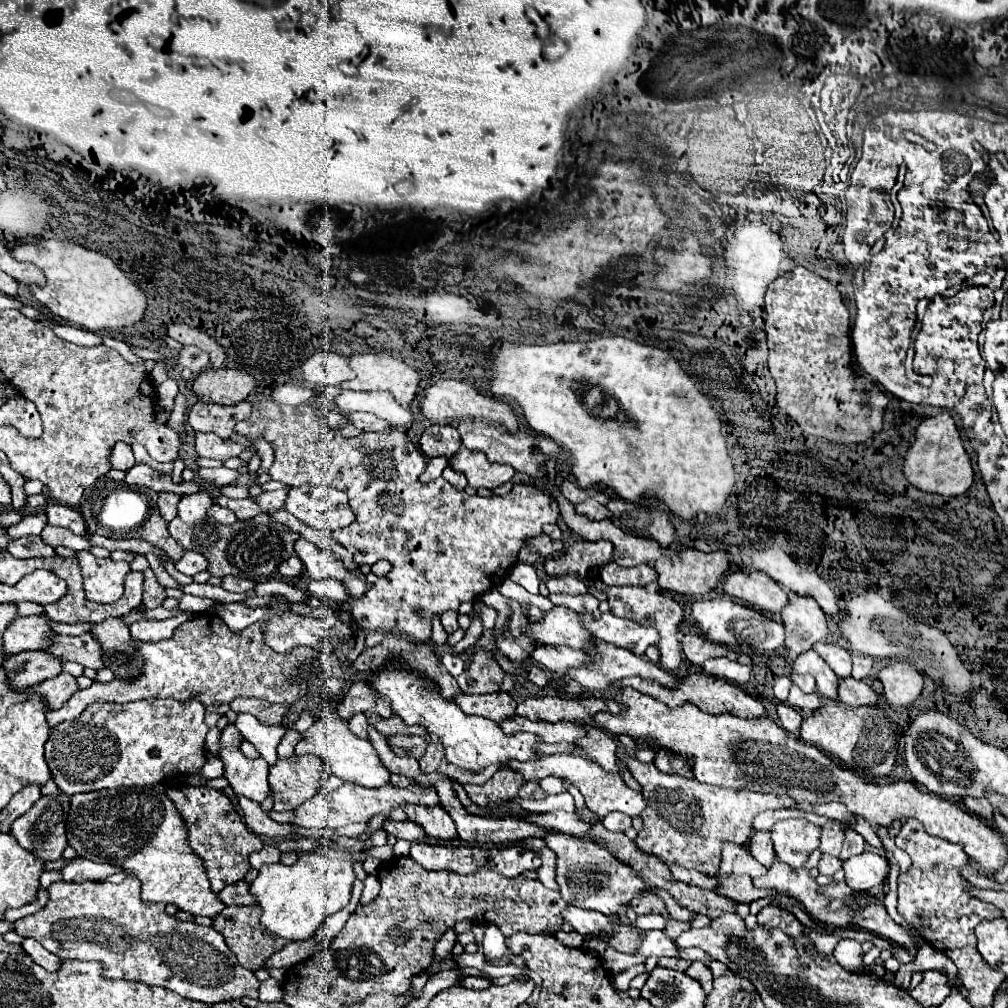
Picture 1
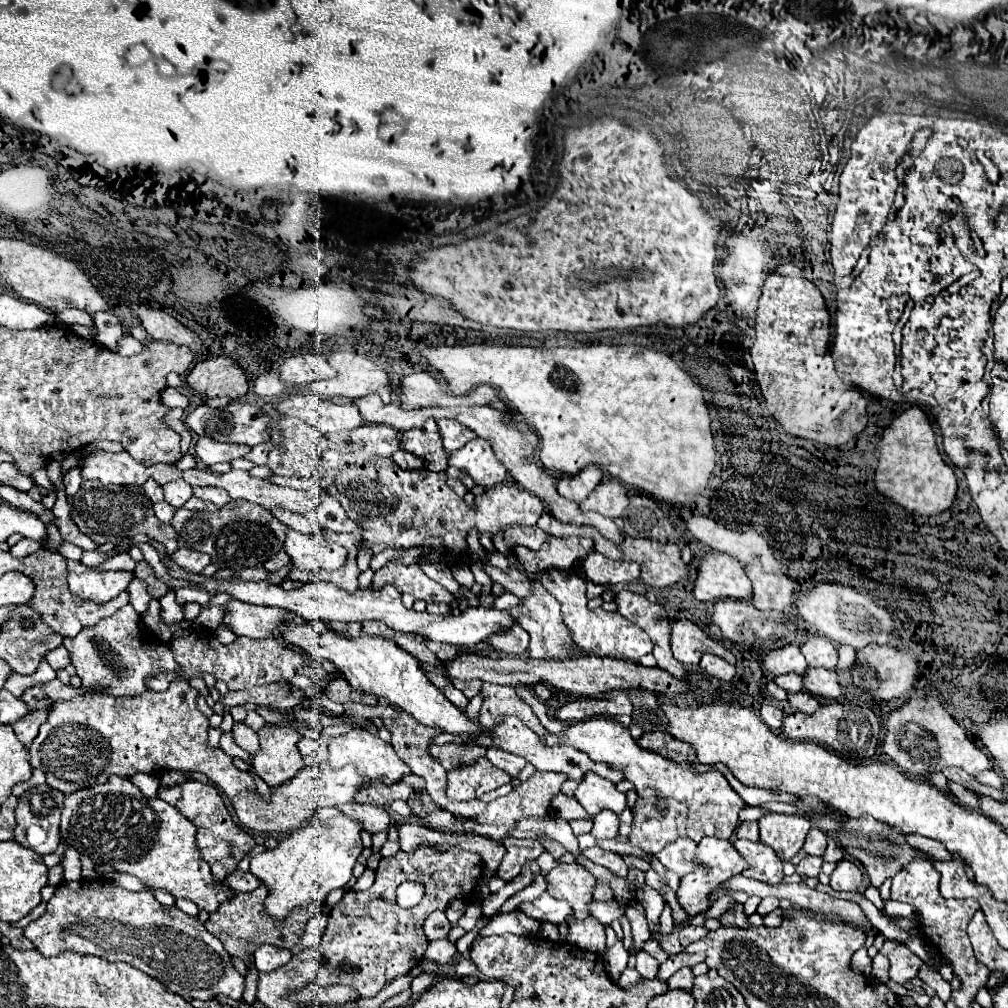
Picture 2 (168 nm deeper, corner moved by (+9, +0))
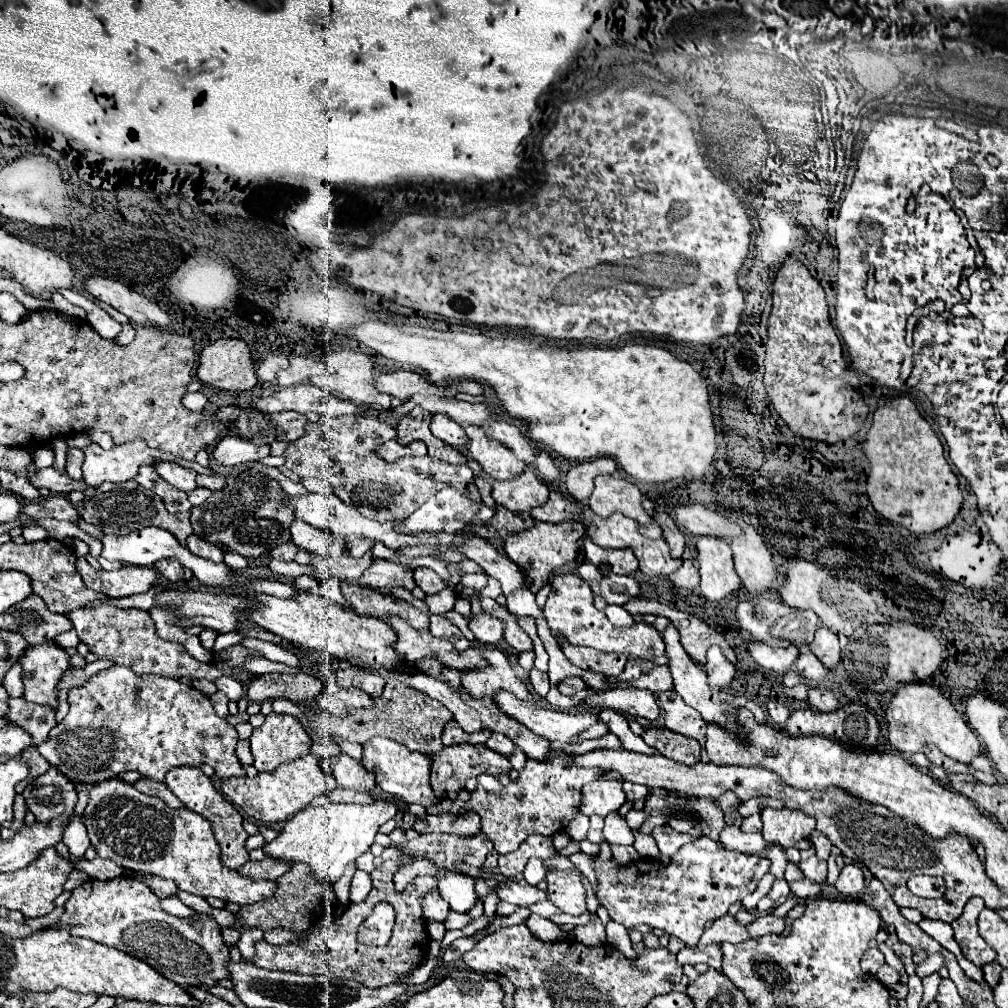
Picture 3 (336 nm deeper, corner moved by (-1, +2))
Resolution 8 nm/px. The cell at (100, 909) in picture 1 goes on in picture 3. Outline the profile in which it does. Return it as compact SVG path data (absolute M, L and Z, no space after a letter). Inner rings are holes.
M119 876L113 880L89 878L71 892L61 920L51 928L67 926L73 936L89 938L131 954L183 988L211 988L217 986L219 980L229 978L227 964L231 956L221 940L221 926L217 920L203 912L195 914L199 916L199 928L165 912L153 890L131 876Z

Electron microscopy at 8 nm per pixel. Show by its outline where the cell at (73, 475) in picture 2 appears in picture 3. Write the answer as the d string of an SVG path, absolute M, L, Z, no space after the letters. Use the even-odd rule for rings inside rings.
M69 448L67 450L66 471L74 480L82 479L82 466L85 462L85 454L81 448Z

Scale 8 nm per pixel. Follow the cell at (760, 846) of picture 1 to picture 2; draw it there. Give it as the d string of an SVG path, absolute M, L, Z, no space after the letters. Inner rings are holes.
M741 822L737 826L737 838L747 838L747 840L753 840L753 842L759 842L757 822Z

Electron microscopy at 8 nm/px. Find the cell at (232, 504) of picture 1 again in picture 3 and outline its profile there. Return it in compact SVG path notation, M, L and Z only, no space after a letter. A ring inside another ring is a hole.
M197 474L197 484L203 488L209 488L211 492L223 490L225 486L225 478L223 476L205 476L205 474Z

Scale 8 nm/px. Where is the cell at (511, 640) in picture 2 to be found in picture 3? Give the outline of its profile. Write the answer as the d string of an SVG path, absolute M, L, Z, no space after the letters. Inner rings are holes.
M481 612L477 616L471 616L469 628L475 634L475 638L483 644L501 644L503 642L503 622L487 612Z

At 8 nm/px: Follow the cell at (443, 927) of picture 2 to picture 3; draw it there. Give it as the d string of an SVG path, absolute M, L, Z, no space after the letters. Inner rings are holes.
M429 892L429 894L425 894L423 914L425 914L427 922L445 922L449 910L451 910L449 904L441 898L439 892Z

